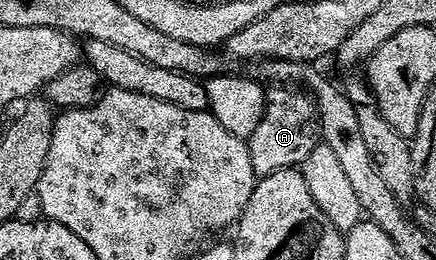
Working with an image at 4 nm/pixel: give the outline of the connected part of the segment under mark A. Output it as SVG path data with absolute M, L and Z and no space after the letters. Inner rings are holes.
M273 87L266 92L263 123L259 123L255 135L247 141L258 178L269 177L284 169L297 169L305 164L307 155L322 144L321 117L317 114L316 102L304 92L296 93L293 89L296 88Z

